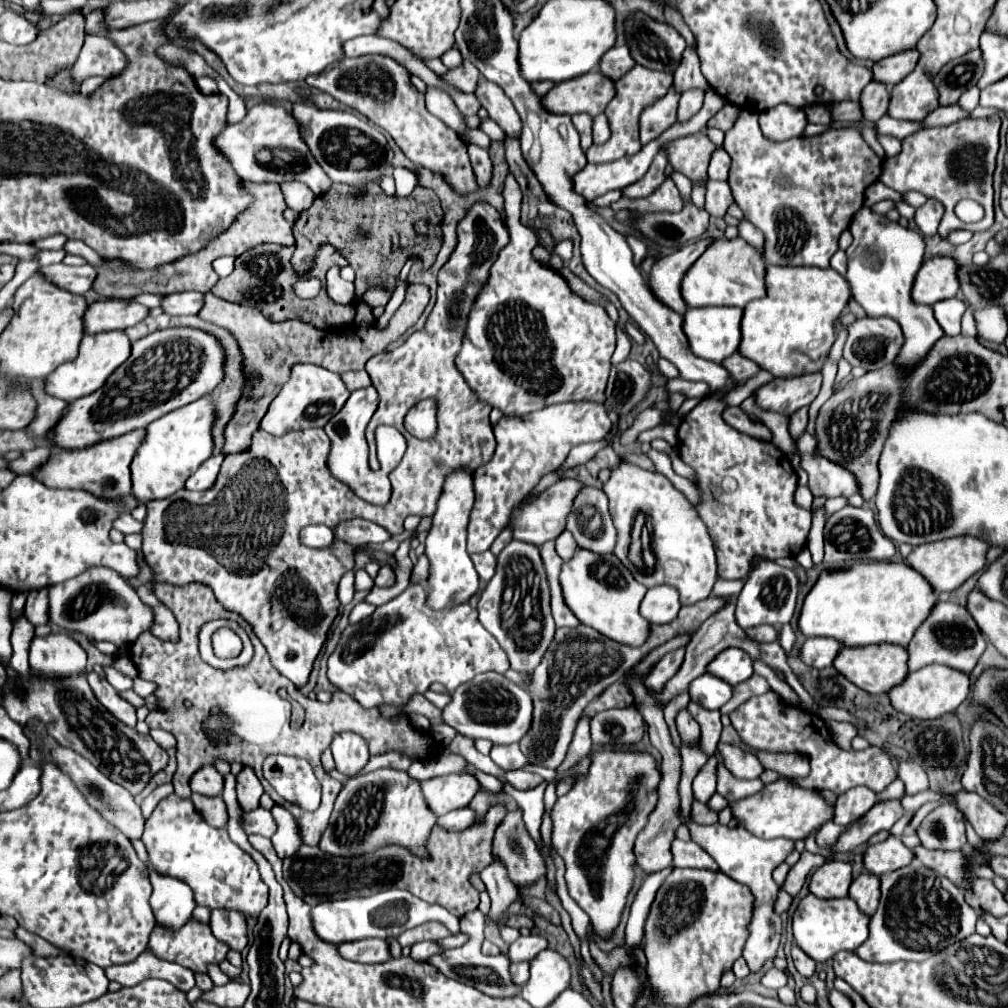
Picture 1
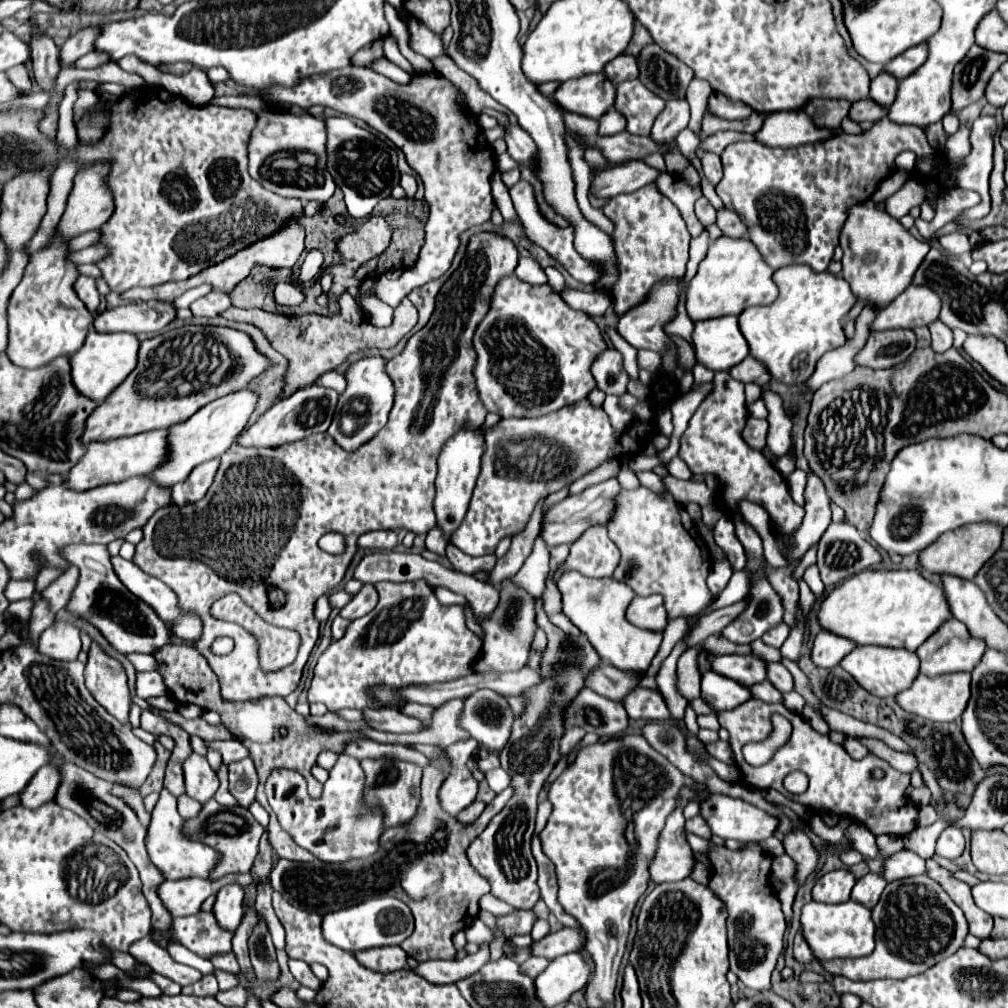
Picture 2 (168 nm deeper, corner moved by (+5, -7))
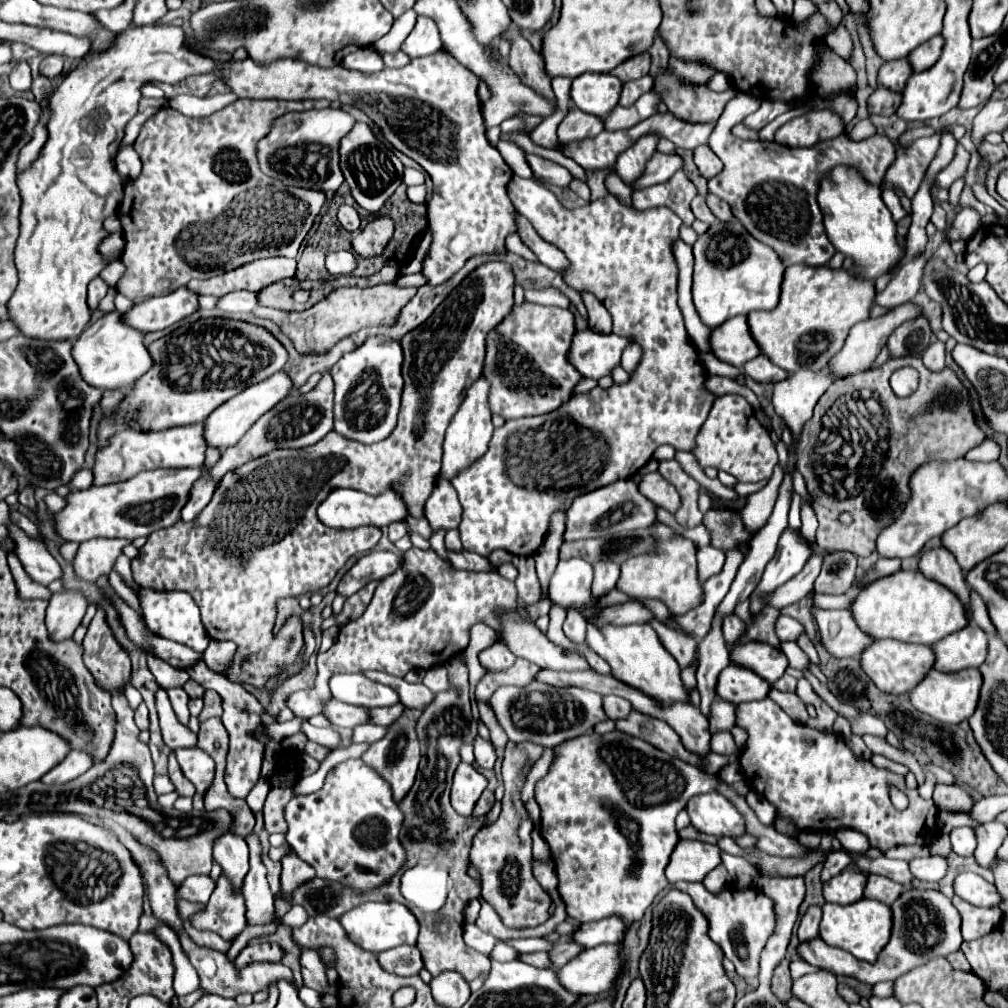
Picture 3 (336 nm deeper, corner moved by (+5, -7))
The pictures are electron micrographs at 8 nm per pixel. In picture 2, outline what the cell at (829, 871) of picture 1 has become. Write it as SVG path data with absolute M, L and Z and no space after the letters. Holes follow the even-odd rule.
M842 868L842 870L834 870L834 872L828 872L824 874L814 890L812 890L812 896L816 902L828 902L828 904L842 904L846 900L850 900L850 892L852 892L852 886L856 884L856 878L850 870Z

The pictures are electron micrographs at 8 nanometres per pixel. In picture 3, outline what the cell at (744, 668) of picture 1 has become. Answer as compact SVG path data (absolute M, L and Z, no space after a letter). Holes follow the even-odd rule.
M762 642L736 644L730 650L730 662L752 670L754 674L758 674L770 684L774 684L788 666L788 660L780 650L772 648L770 644L762 644Z

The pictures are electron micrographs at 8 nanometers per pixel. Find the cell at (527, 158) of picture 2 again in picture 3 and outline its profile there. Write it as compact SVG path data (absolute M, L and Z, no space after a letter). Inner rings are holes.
M526 154L526 160L534 172L534 178L544 182L544 184L554 184L554 186L568 186L570 180L572 180L572 174L556 164L556 162L550 162L546 158L540 158L536 154Z

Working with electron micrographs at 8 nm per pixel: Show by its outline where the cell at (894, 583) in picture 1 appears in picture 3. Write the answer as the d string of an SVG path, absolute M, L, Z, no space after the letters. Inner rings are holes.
M898 570L866 584L854 598L850 612L862 632L876 638L894 638L910 644L934 644L968 624L962 602L942 584L926 578L920 570Z

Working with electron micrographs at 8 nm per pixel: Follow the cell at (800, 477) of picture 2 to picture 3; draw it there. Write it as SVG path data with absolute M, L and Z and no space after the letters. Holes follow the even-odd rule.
M802 502L800 516L802 516L802 534L810 544L814 544L814 534L816 534L816 528L818 528L818 520L816 520L814 508L808 502Z

